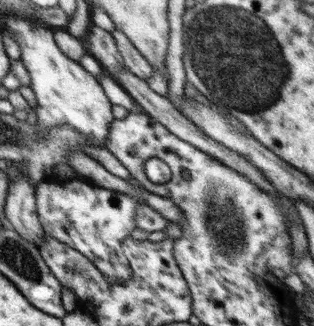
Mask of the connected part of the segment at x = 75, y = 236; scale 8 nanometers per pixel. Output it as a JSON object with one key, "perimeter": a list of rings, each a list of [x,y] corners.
{"perimeter":[[[50,174],[38,183],[37,213],[44,223],[45,233],[85,254],[90,261],[94,262],[94,265],[98,266],[98,269],[102,270],[102,273],[114,281],[127,282],[132,277],[132,268],[121,245],[136,228],[135,211],[140,204],[144,203],[139,197],[98,188],[88,180],[59,181],[56,176]]]}

